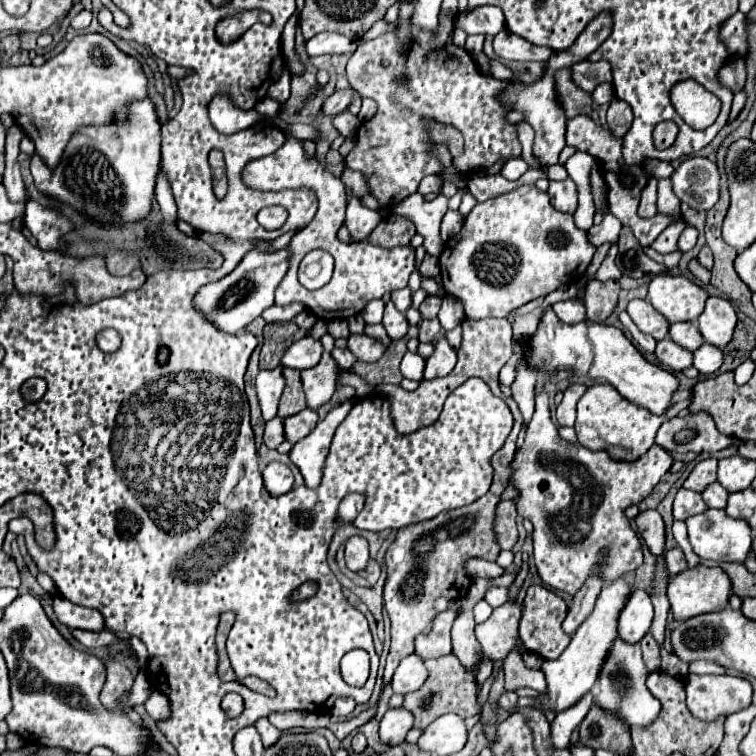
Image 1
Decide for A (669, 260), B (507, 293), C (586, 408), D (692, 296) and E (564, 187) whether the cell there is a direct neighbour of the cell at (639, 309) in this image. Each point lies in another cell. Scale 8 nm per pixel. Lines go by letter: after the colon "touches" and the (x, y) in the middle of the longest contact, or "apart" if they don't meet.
A: apart
B: apart
C: apart
D: touches (657, 310)
E: apart

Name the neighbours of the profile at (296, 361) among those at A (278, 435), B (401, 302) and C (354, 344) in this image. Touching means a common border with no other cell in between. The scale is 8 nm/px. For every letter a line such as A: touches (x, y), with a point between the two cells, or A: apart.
A: apart
B: apart
C: apart

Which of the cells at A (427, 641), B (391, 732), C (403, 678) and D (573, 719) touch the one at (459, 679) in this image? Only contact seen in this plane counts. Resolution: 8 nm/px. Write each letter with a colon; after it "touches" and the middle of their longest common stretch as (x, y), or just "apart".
A: touches (437, 656)
B: touches (409, 713)
C: touches (424, 681)
D: apart

